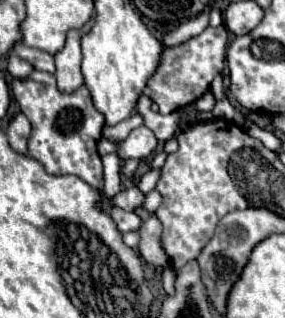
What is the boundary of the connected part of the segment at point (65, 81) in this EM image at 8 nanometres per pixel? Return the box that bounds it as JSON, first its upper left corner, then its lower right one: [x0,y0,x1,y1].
[55,18,93,93]

